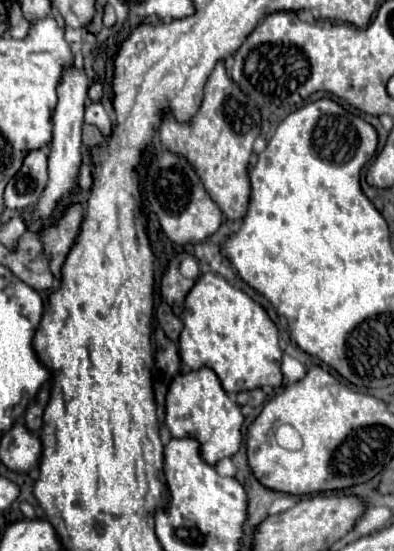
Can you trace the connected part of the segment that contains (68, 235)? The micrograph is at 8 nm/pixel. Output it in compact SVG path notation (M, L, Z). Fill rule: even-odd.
M73 204L73 206L69 206L65 216L55 226L45 228L41 232L43 248L51 262L51 272L55 276L55 280L61 280L61 268L63 268L63 262L65 262L69 250L73 248L73 244L79 236L79 230L83 224L83 214L85 214L85 210L79 204Z

